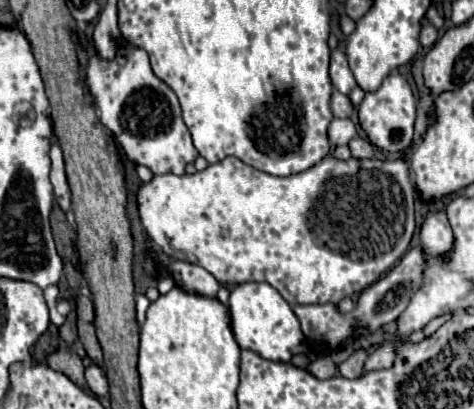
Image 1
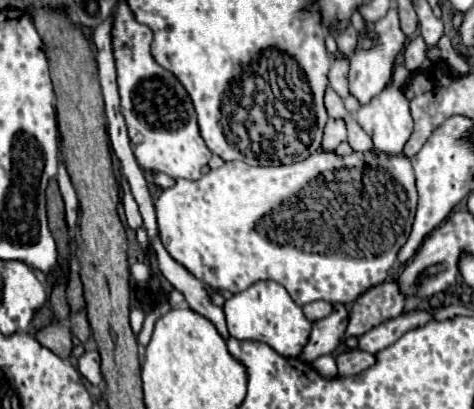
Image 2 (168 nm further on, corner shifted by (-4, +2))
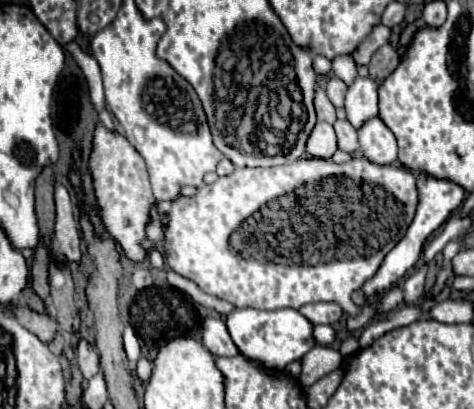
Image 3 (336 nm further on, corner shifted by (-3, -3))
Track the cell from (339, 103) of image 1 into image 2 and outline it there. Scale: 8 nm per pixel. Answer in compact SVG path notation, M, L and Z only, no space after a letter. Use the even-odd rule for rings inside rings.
M327 88L327 92L325 92L325 108L331 118L347 118L347 114L349 114L343 106L343 100L337 96L337 92L333 88Z

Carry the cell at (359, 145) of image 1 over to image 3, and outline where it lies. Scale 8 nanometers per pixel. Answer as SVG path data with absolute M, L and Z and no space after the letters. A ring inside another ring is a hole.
M336 121L334 123L334 129L336 129L336 135L338 135L338 147L346 153L356 153L360 149L360 143L358 143L358 131L350 125L350 121Z

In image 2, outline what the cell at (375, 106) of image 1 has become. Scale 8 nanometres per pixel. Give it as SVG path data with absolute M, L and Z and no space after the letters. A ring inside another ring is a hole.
M391 84L369 104L361 106L355 118L373 138L373 148L385 154L401 154L403 144L413 132L409 102L403 90Z

